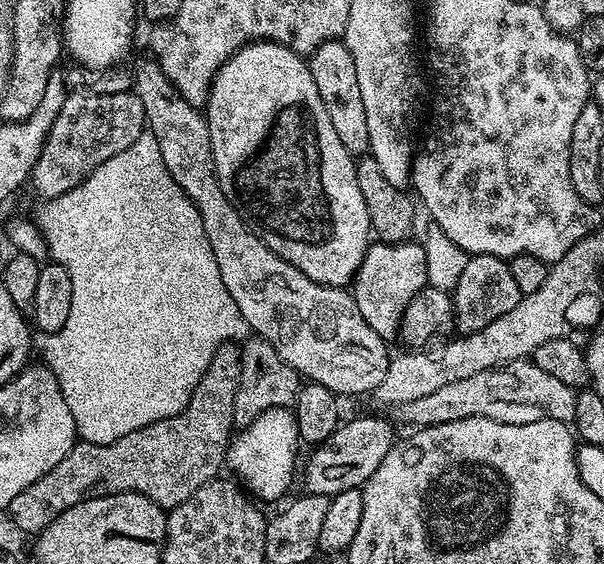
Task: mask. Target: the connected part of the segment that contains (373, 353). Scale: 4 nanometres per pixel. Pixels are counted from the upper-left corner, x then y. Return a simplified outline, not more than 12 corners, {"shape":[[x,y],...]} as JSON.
{"shape":[[148,60],[146,129],[221,280],[307,382],[370,395],[388,343],[350,289],[277,256],[215,175],[200,107]]}

